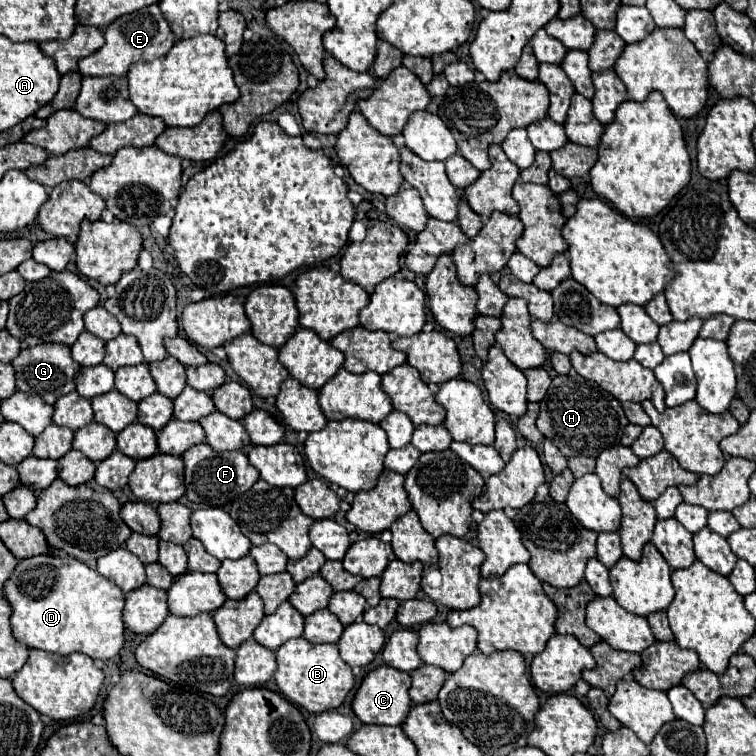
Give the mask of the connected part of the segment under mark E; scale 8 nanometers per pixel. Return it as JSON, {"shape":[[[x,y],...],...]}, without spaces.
{"shape":[[[149,5],[149,7],[143,7],[141,11],[135,11],[135,13],[115,19],[113,23],[109,23],[103,29],[103,35],[105,35],[105,45],[99,51],[95,51],[93,55],[79,59],[77,67],[79,67],[81,77],[105,77],[105,75],[121,77],[127,73],[127,69],[133,63],[151,61],[155,57],[161,57],[175,43],[169,23],[165,21],[165,17],[161,15],[157,5]]]}

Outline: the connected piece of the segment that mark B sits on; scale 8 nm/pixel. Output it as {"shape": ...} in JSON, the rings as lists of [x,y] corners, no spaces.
{"shape":[[[297,637],[283,643],[275,655],[277,655],[277,671],[273,677],[277,681],[279,693],[293,705],[303,707],[309,713],[323,713],[329,709],[337,709],[355,685],[351,667],[341,661],[337,645],[313,645],[307,639]]]}

